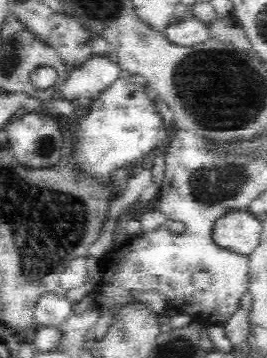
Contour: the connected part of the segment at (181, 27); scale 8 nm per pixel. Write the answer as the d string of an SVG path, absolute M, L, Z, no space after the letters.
M194 16L191 19L175 21L164 35L171 44L191 47L209 41L211 28L208 23Z

